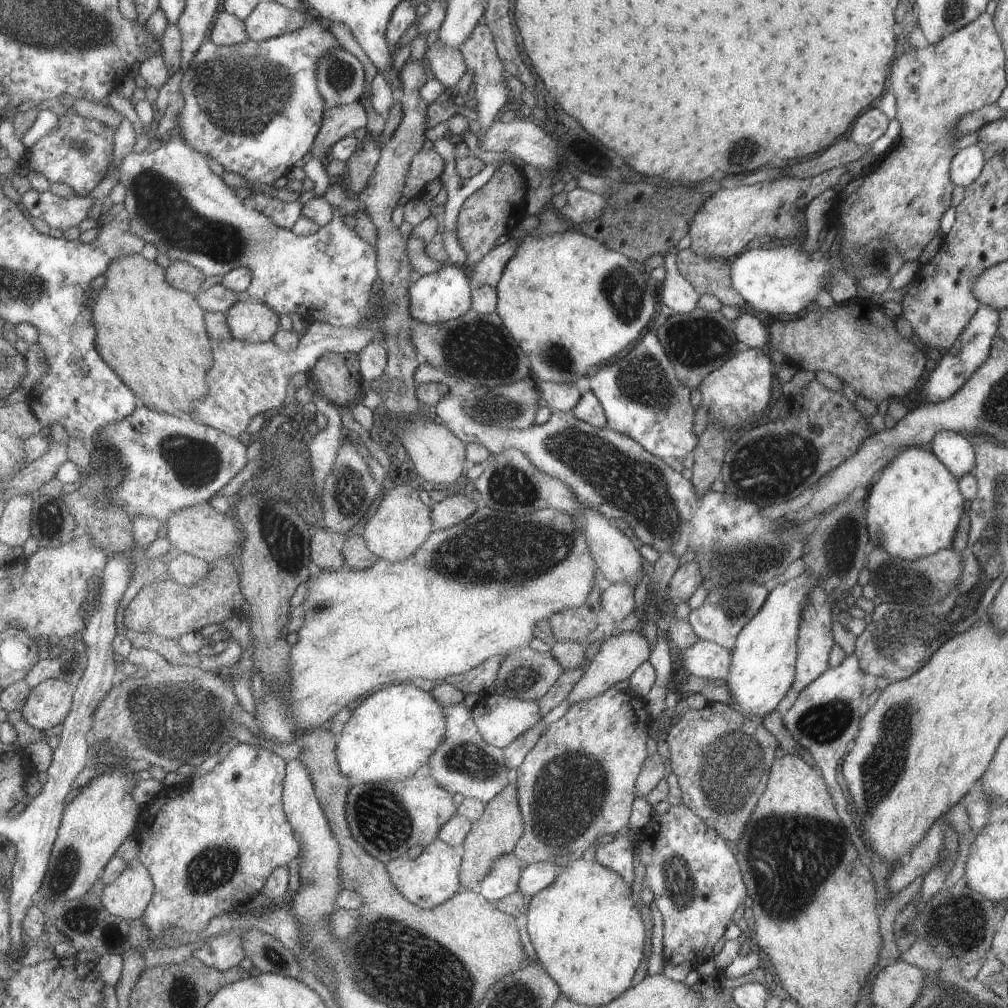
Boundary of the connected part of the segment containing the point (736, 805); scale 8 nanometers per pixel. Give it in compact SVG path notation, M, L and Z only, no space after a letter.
M709 704L703 710L687 710L667 734L669 770L679 776L685 806L695 810L709 828L737 842L751 808L761 798L777 738L753 718L745 718L733 706Z

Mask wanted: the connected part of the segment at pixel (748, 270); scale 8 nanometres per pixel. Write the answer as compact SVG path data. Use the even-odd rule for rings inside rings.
M781 246L739 254L729 266L729 280L731 288L745 300L747 310L769 320L773 316L791 316L803 310L803 306L823 288L825 272L829 282L829 264L819 250L805 254L799 246Z

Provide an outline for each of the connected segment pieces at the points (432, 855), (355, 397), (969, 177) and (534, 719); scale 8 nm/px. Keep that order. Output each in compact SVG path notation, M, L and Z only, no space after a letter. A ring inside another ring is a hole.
M435 840L431 846L423 848L423 854L415 860L409 860L405 856L405 858L399 858L399 860L387 864L391 878L399 886L401 894L405 894L407 900L411 900L417 906L423 906L425 910L431 910L435 906L443 906L445 902L455 898L463 890L461 880L459 880L461 866L463 866L461 852L441 840Z
M325 354L311 372L337 406L351 408L365 396L359 384L363 378L359 354Z
M979 142L975 146L963 148L951 158L951 168L949 168L951 182L965 188L979 178L983 166L985 166L985 160L983 160Z
M483 694L473 708L475 722L483 738L497 748L511 746L521 734L543 720L539 702L525 702L501 694Z

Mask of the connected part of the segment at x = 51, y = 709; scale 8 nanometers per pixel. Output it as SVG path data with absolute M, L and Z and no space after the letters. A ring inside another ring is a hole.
M47 680L37 688L31 688L23 718L29 726L49 734L51 728L61 726L75 706L75 692L71 692L67 680Z

